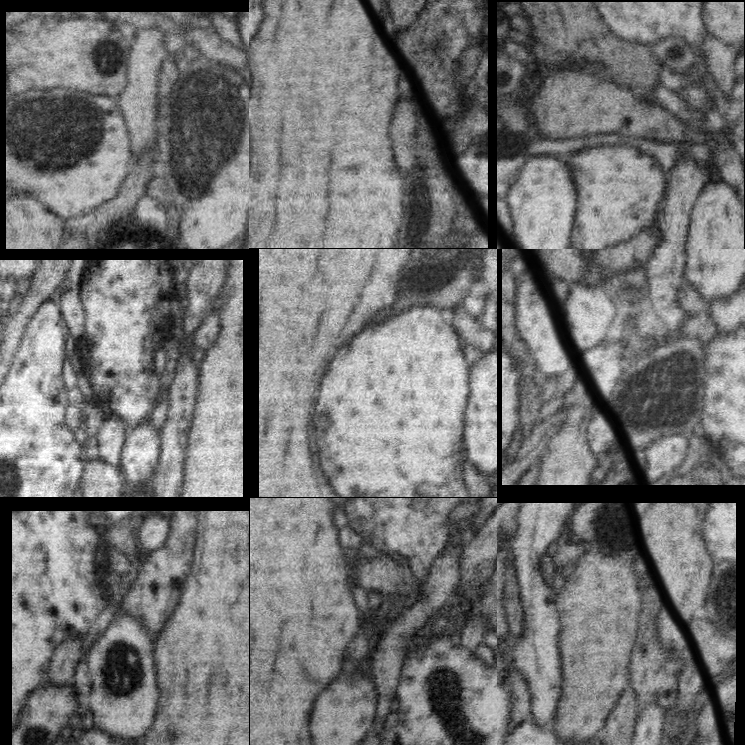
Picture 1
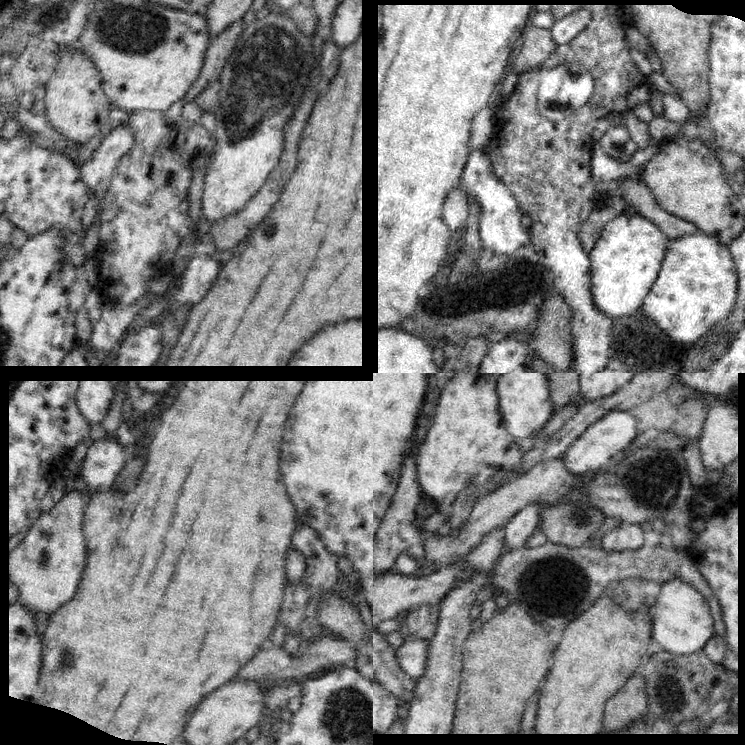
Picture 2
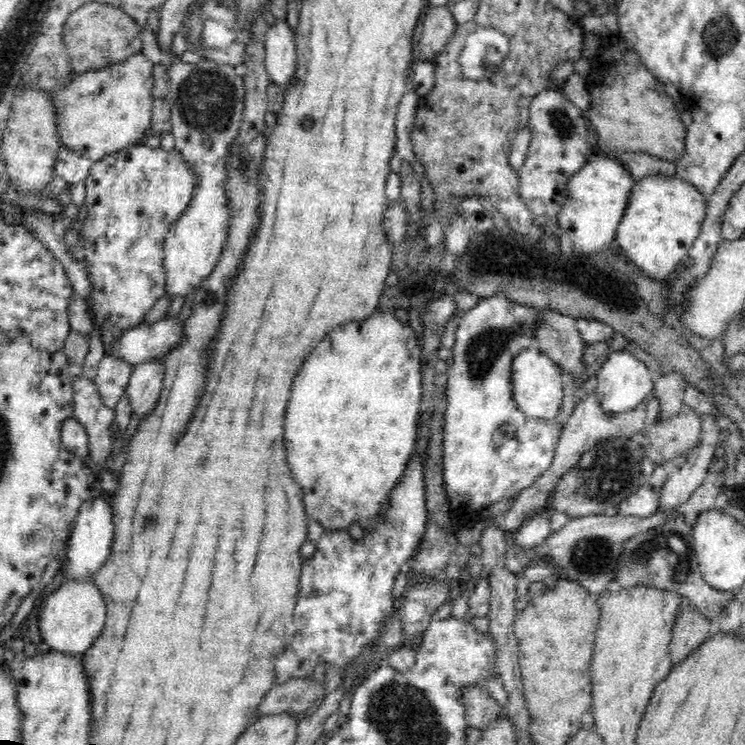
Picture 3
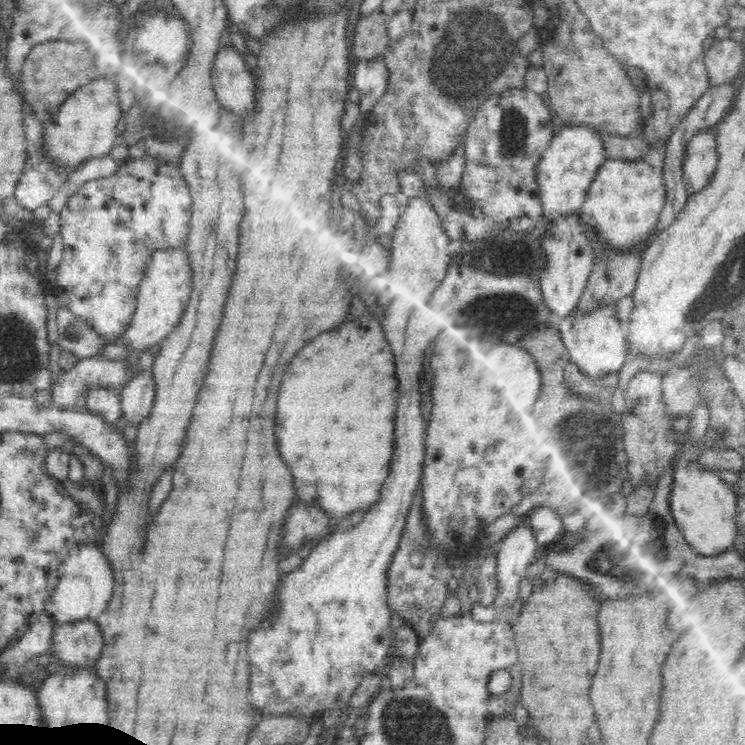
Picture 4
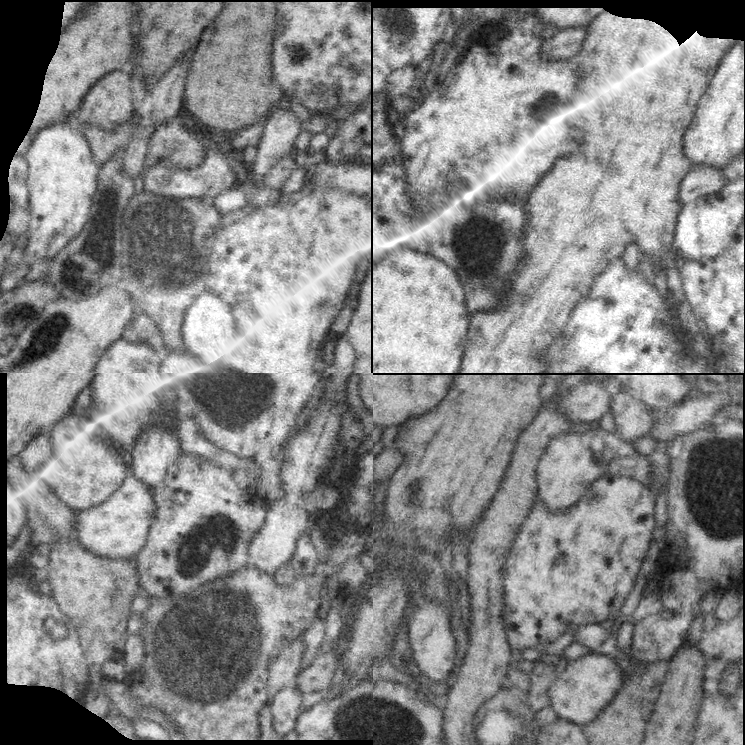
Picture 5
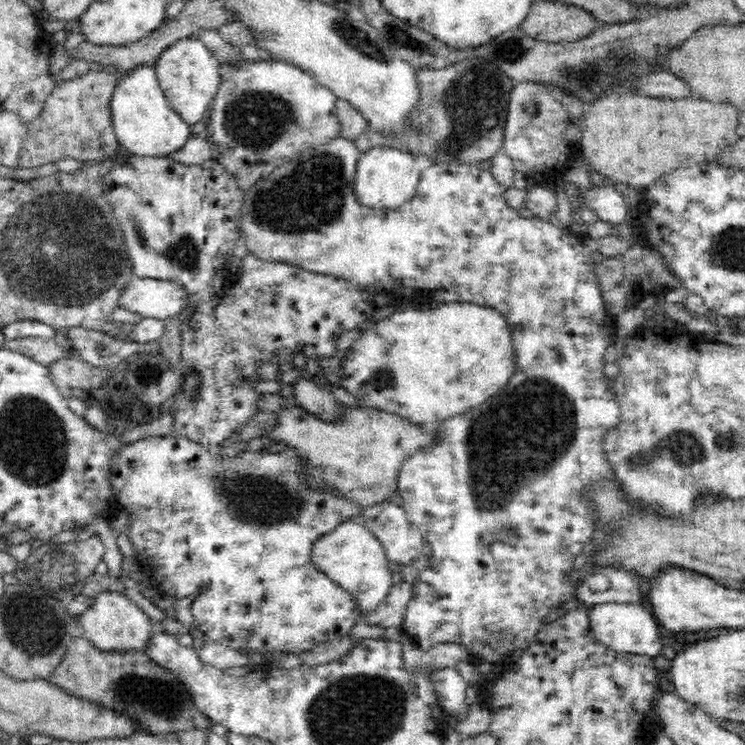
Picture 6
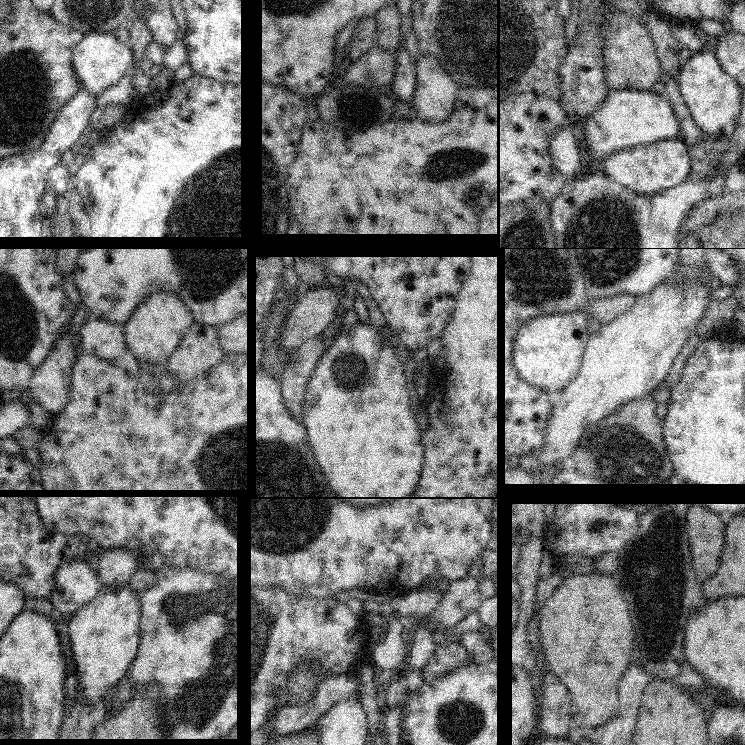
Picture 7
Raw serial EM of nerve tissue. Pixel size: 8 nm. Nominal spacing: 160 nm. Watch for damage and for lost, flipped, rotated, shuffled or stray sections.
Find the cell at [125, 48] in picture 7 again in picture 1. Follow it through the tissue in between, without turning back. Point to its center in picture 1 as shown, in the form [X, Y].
[71, 149]

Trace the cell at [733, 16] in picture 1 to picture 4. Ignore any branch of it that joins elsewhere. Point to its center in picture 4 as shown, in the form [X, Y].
[725, 60]

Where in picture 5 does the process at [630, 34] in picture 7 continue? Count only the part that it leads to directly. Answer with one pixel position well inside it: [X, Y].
[95, 591]

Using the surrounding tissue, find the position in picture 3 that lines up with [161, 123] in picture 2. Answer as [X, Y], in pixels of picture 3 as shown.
[117, 172]

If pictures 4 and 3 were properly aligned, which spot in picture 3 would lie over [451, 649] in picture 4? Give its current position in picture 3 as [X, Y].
[448, 649]

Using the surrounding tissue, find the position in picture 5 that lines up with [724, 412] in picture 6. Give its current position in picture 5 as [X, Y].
[523, 65]

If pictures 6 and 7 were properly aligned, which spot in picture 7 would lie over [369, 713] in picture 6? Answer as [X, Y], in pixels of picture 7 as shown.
[2, 322]

